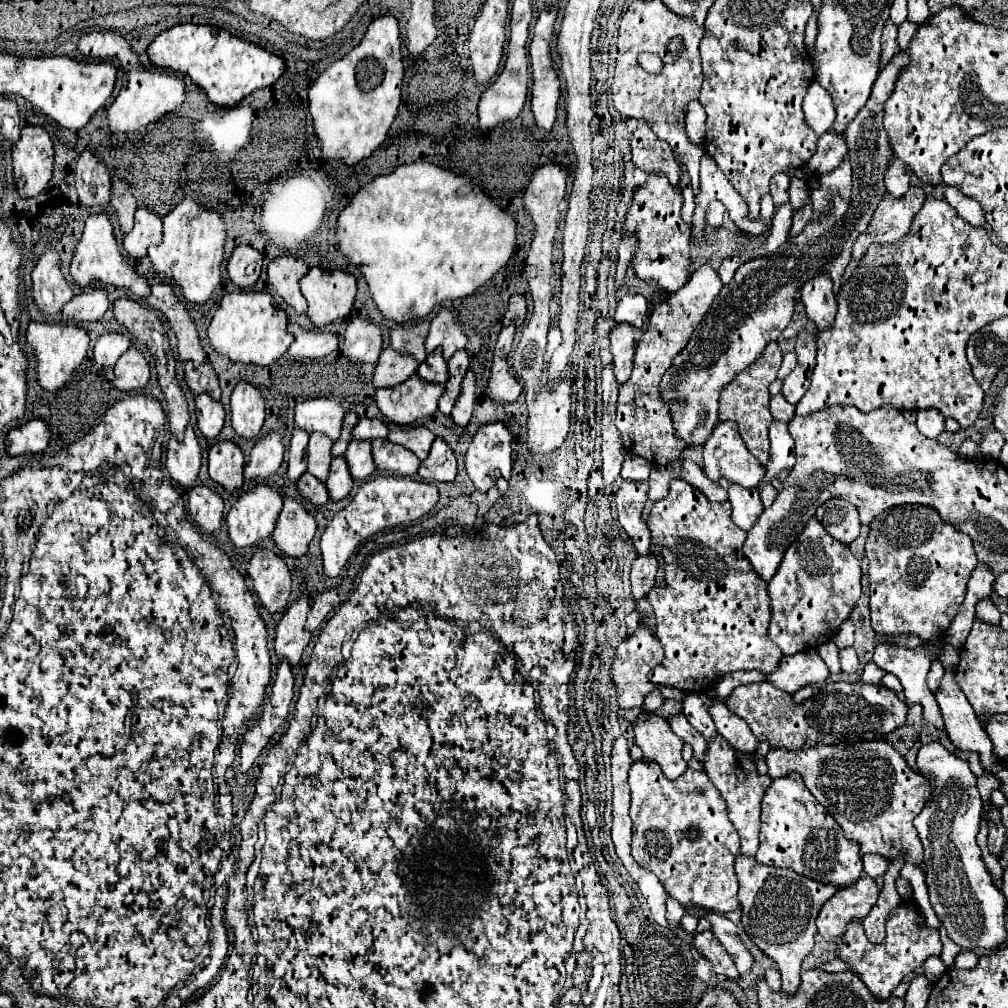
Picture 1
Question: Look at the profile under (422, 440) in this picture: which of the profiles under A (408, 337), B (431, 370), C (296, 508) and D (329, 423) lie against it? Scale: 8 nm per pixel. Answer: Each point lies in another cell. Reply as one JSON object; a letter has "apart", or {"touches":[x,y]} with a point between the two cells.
{"A":"apart","B":"apart","C":"apart","D":"apart"}

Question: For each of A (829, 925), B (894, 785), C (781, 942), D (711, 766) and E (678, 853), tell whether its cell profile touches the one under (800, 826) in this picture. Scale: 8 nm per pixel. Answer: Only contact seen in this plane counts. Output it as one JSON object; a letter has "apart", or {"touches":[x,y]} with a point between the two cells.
{"A":{"touches":[852,883]},"B":{"touches":[824,806]},"C":{"touches":[795,872]},"D":{"touches":[759,818]},"E":"apart"}

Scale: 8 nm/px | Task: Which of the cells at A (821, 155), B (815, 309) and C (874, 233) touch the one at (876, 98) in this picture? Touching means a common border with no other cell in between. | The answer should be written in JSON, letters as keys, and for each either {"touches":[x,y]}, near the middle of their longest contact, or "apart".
{"A":{"touches":[845,144]},"B":{"touches":[814,276]},"C":{"touches":[867,226]}}

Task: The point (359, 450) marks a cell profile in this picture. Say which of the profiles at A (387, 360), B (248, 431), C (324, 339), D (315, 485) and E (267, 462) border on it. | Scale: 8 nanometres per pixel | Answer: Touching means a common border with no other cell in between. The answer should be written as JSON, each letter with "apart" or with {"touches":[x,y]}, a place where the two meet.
{"A":"apart","B":"apart","C":"apart","D":"apart","E":"apart"}

